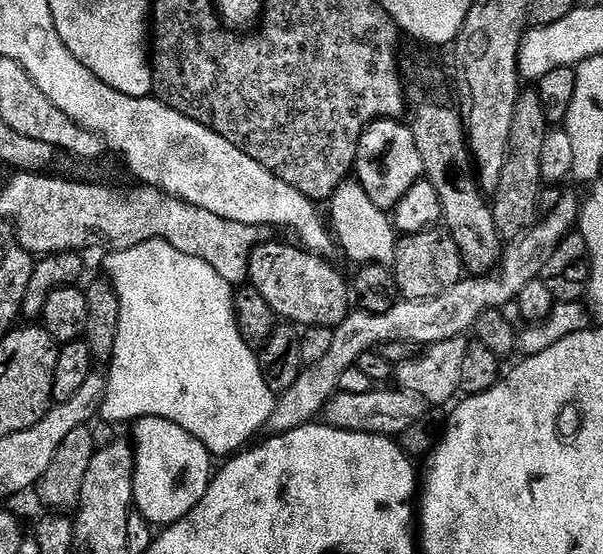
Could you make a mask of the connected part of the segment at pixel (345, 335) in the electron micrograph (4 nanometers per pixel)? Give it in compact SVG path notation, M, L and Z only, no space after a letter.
M563 197L560 199L559 202L556 203L555 206L551 209L551 214L548 215L547 218L536 220L535 223L528 228L526 231L520 232L517 237L514 238L504 248L503 250L503 259L499 262L497 268L486 274L486 275L467 275L464 276L462 281L459 281L454 285L453 287L449 287L445 290L443 293L436 294L435 297L426 297L425 299L421 299L420 301L408 301L406 299L399 299L392 304L392 307L389 311L385 311L384 313L369 313L366 311L352 311L348 313L347 318L340 323L340 325L334 326L335 334L333 335L333 344L329 346L329 351L326 353L325 356L323 356L322 359L317 359L317 363L313 363L312 365L308 365L304 367L304 369L301 371L301 375L297 379L297 383L293 383L293 387L291 389L285 389L282 390L281 396L278 398L277 401L277 408L275 413L267 420L267 424L265 426L266 432L268 434L274 435L276 433L287 433L291 429L296 429L297 427L301 427L302 425L310 425L312 422L316 420L315 417L324 412L326 410L327 406L332 404L333 398L336 393L340 392L340 383L341 383L341 375L345 374L345 371L347 371L349 368L353 368L355 366L358 366L359 364L359 356L363 353L369 353L372 352L376 347L383 347L379 345L387 345L390 343L390 341L412 341L415 345L431 345L431 347L436 346L441 341L448 341L449 339L453 337L461 337L464 336L468 331L466 329L469 329L469 331L474 330L476 328L476 325L478 323L478 317L481 315L482 312L484 312L486 309L503 309L504 307L507 307L507 304L510 303L510 301L514 302L518 297L521 295L521 291L525 291L525 287L529 287L529 283L531 281L537 281L540 280L544 276L545 270L547 268L547 264L549 263L549 259L553 259L553 253L557 251L557 247L560 245L561 242L565 240L565 238L570 235L573 230L580 224L581 221L581 201L575 197Z

